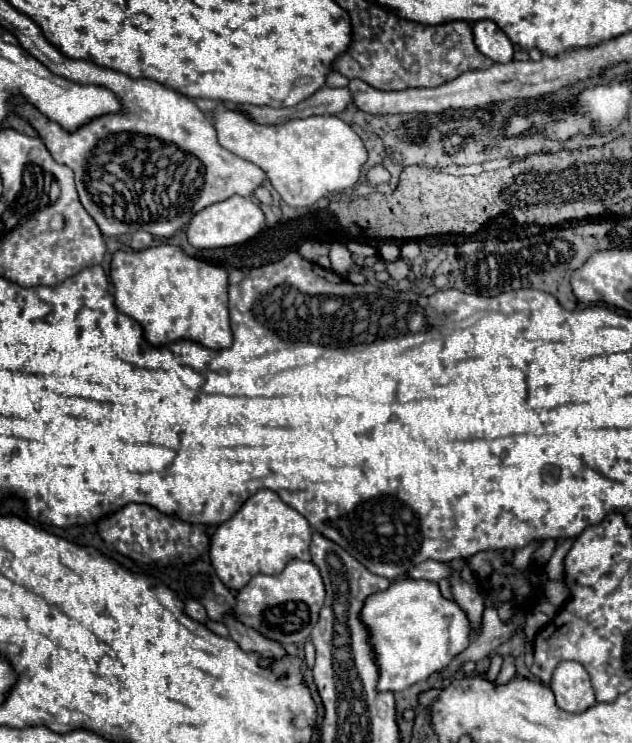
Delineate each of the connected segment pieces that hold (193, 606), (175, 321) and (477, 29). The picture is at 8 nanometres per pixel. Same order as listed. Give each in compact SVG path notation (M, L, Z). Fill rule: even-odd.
M193 599L185 601L185 615L189 615L195 621L201 621L201 623L207 619L203 605L199 605L199 601L193 601Z
M159 245L143 251L119 251L111 261L111 281L115 287L115 305L121 313L133 317L141 327L147 343L163 347L175 341L195 341L207 349L227 349L233 343L227 313L227 271L185 255L175 245Z
M477 21L473 25L477 49L495 63L507 63L513 59L513 43L493 21Z

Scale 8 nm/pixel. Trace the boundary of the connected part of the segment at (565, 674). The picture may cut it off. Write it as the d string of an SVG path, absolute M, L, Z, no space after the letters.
M577 661L559 663L549 687L557 699L557 705L563 711L583 713L597 703L589 675L585 667L579 665Z

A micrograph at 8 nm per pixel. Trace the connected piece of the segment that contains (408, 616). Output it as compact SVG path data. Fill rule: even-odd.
M397 579L389 589L367 597L359 617L369 631L369 643L379 669L377 691L403 691L441 671L469 645L469 619L455 601L441 595L437 583Z

